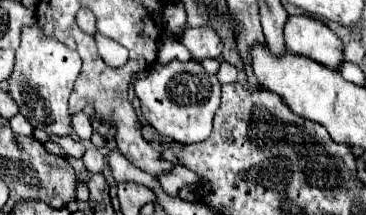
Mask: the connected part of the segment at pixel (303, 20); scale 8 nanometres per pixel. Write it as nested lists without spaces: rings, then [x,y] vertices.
[[[290,16],[284,28],[284,38],[286,48],[292,54],[312,58],[332,70],[340,70],[344,62],[342,40],[316,18]]]

